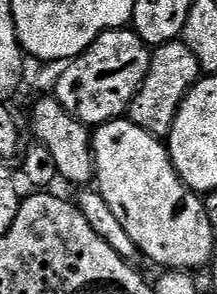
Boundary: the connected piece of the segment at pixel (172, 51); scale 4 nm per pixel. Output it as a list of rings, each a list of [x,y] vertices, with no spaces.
[[[176,40],[154,47],[147,79],[139,89],[139,95],[131,103],[130,121],[151,131],[156,136],[162,135],[163,129],[166,131],[168,128],[174,127],[175,118],[179,115],[179,106],[185,101],[187,94],[195,87],[200,77],[199,61],[195,53],[187,47],[186,42]]]

